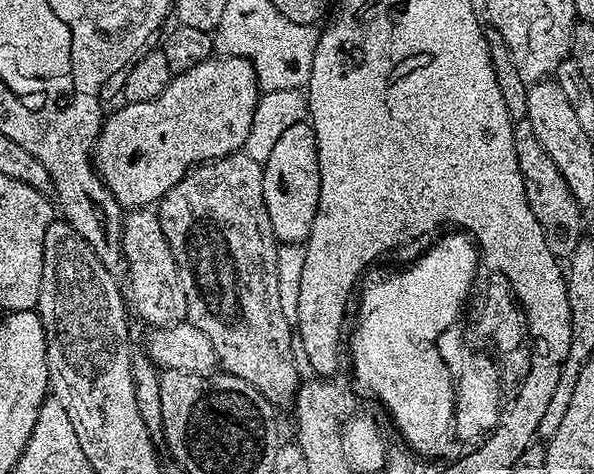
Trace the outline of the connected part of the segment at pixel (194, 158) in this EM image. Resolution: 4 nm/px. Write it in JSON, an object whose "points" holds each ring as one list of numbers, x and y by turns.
{"points":[[213,55,207,61,198,63,198,67,190,67,190,71,175,74,162,95,155,99,146,99,142,103,124,103,117,113,109,112,96,137,94,164,104,186,114,191,121,210,155,206,155,201,157,204,163,199,166,191,170,191,174,183,182,180,196,166,243,150,261,92,250,62,241,57]]}

